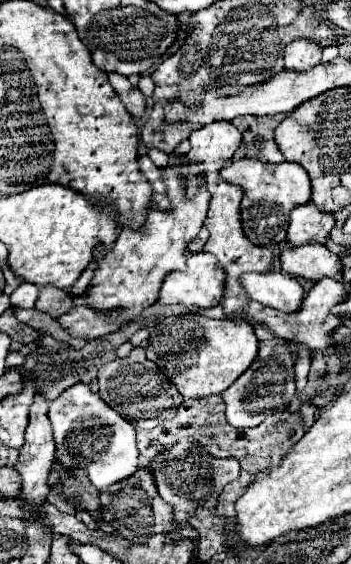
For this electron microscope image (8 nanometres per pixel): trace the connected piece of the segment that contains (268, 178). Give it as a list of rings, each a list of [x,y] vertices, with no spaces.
[[[254,158],[228,160],[224,168],[220,170],[220,176],[224,176],[228,182],[242,186],[244,190],[244,196],[240,202],[242,230],[244,230],[244,236],[248,236],[248,240],[252,240],[252,244],[256,246],[272,248],[284,242],[290,210],[310,200],[308,172],[296,162],[268,164],[268,162],[260,162]]]

